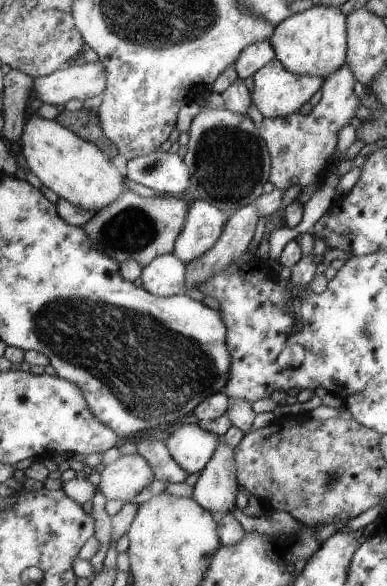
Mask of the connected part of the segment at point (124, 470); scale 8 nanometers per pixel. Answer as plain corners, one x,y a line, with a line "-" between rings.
138,453
120,455
101,473
100,491
107,500
119,499
126,503
152,482
152,466

